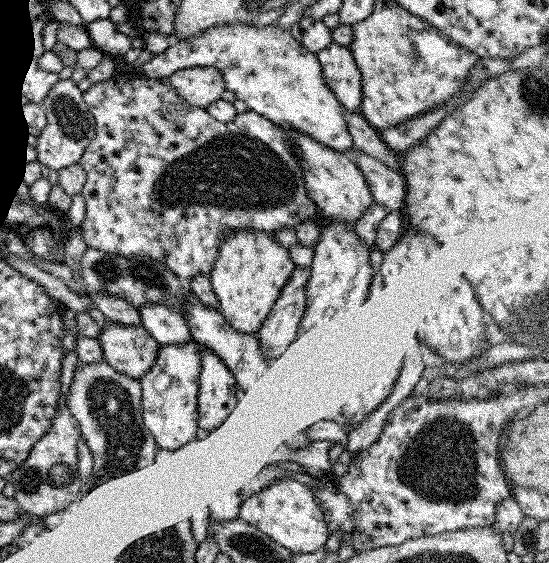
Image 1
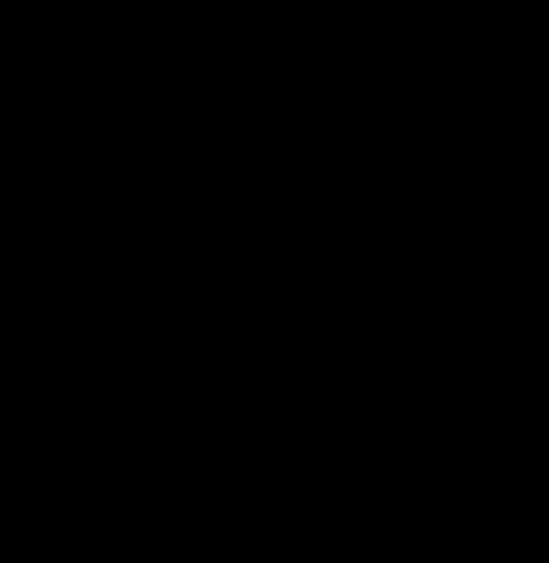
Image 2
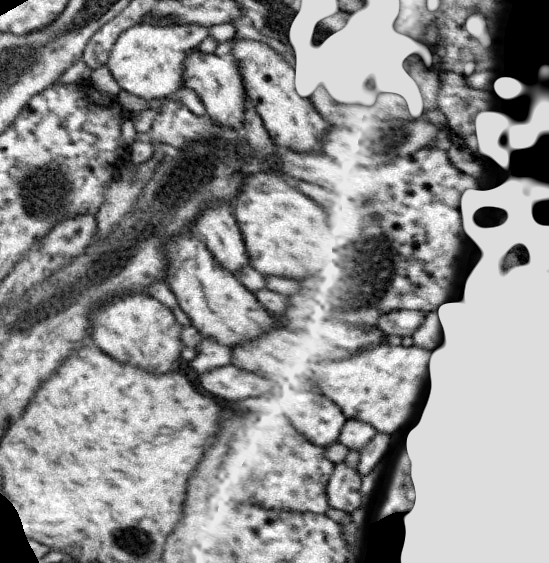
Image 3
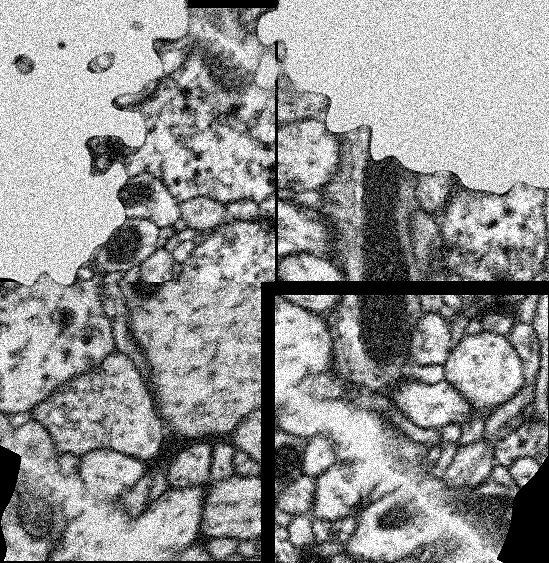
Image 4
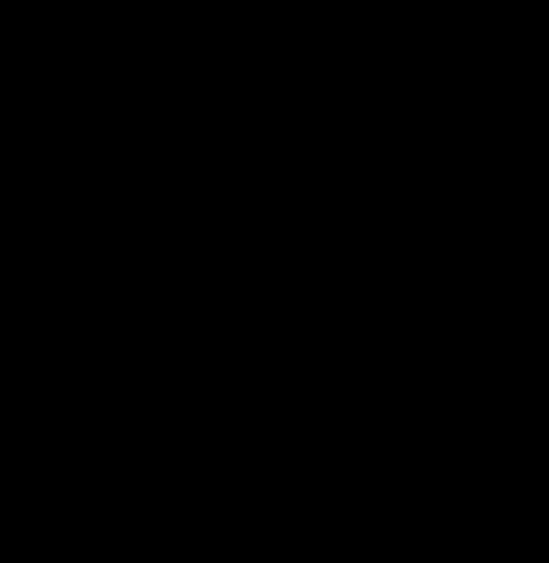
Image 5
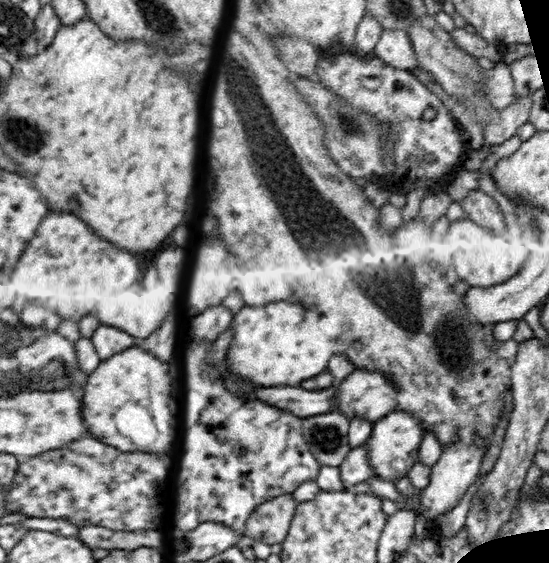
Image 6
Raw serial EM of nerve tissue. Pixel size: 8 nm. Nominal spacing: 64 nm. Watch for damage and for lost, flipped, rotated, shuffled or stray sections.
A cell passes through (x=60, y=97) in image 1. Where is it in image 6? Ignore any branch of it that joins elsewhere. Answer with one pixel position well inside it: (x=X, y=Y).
(x=210, y=539)

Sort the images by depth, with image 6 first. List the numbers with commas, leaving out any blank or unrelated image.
6, 4, 3, 1

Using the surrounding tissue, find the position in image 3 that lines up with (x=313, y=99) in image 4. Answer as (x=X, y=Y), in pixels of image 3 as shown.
(x=91, y=370)

